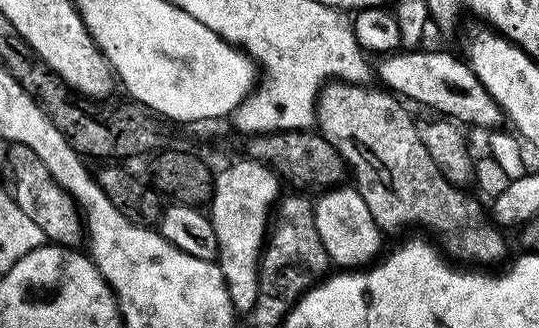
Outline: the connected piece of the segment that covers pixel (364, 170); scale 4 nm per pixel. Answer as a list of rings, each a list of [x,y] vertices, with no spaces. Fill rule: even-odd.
[[[345,80],[329,81],[318,95],[316,122],[319,133],[342,156],[355,190],[370,208],[380,231],[390,236],[407,226],[425,226],[440,234],[443,249],[453,259],[502,261],[508,254],[505,231],[490,221],[478,199],[471,198],[467,189],[455,186],[439,171],[419,139],[417,119],[408,115],[409,107],[387,89],[368,88]]]

